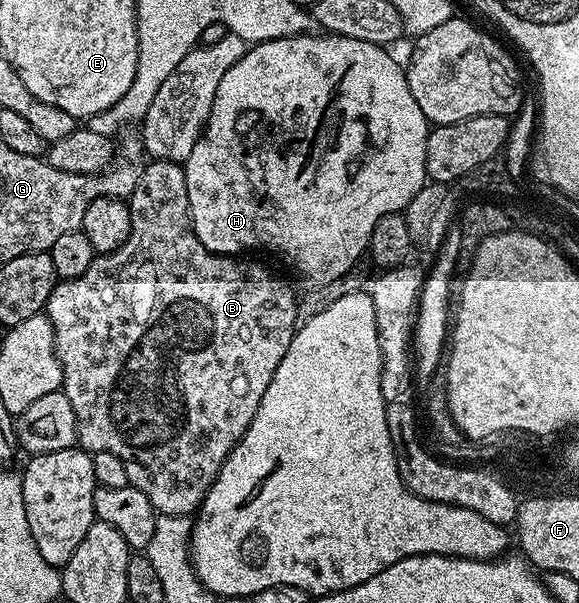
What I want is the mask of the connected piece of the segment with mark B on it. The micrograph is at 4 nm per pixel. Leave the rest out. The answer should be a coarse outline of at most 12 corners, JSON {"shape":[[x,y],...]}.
{"shape":[[151,160],[44,312],[77,444],[190,517],[299,298]]}

